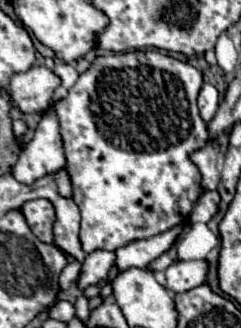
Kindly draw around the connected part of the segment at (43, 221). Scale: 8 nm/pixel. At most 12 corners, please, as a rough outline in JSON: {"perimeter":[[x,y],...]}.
{"perimeter":[[33,199],[21,207],[31,231],[53,243],[55,209]]}

